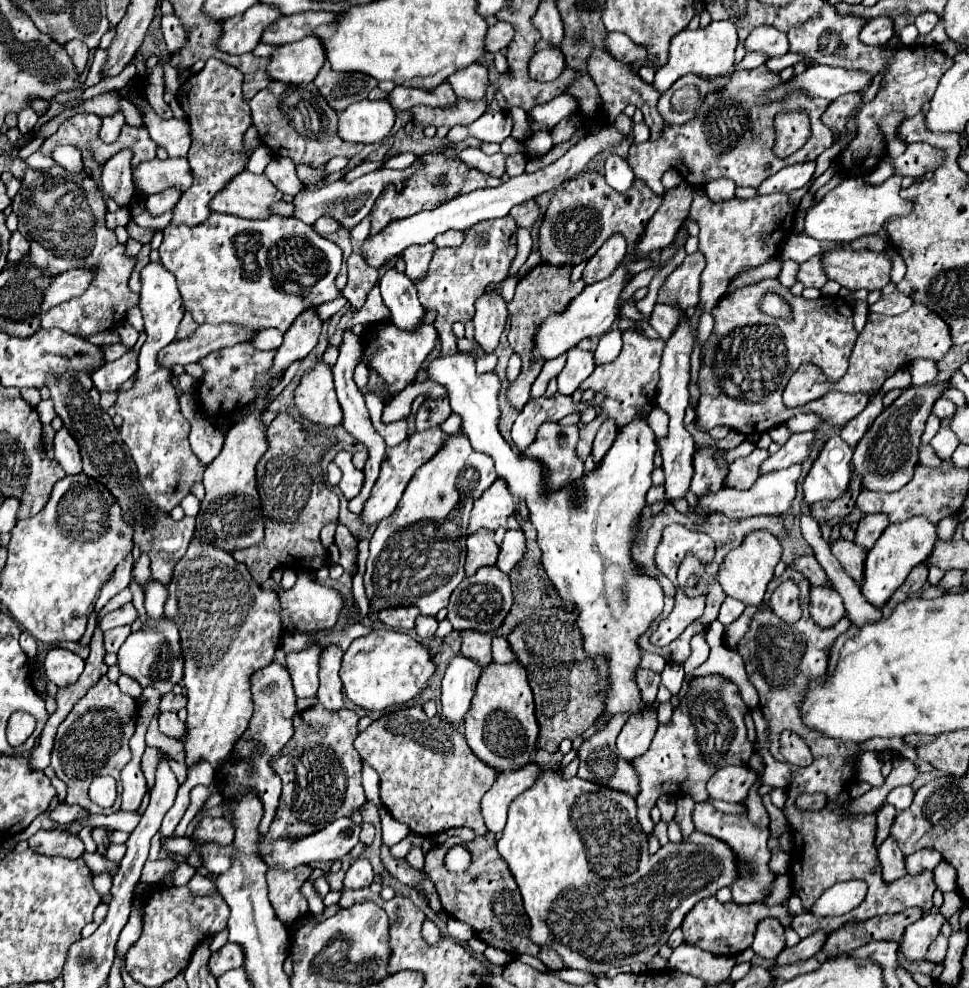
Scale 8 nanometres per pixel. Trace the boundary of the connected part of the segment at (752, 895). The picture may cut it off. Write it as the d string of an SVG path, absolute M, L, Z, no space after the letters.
M709 800L695 804L693 824L695 824L695 830L711 834L711 836L727 842L733 848L733 852L737 854L737 860L739 860L739 882L735 882L731 886L731 890L733 890L733 902L737 902L737 904L761 902L765 898L765 894L767 894L769 884L775 878L773 874L769 874L769 868L767 868L767 862L771 858L771 852L767 848L769 830L767 828L755 828L747 820L745 814L723 814L723 812L715 810Z

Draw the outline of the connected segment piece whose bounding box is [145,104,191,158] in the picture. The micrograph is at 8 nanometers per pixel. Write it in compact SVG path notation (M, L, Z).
M147 104L145 122L151 132L153 142L157 142L157 146L165 148L169 152L169 156L179 156L179 158L187 156L189 146L191 146L191 134L189 134L187 120L183 120L183 118L163 120L163 118L155 116L151 106Z

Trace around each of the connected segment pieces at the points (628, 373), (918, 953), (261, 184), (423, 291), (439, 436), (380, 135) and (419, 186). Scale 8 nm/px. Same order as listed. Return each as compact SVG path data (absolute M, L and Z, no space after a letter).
M625 330L622 333L623 347L621 354L617 356L617 360L613 360L611 364L601 364L593 370L593 374L581 384L583 390L591 388L597 392L605 392L607 400L601 404L601 414L587 424L585 428L581 428L581 436L577 442L577 454L581 460L585 460L591 452L591 444L593 438L597 434L597 428L601 426L601 422L605 418L613 418L617 422L617 426L625 426L627 422L631 422L635 418L635 414L651 410L655 404L655 396L657 396L657 382L659 382L659 360L661 360L661 350L665 346L665 342L661 338L647 338L643 332L637 330Z
M925 912L921 920L905 928L905 934L899 942L899 954L909 962L923 962L929 944L937 938L945 922L947 920L941 912Z
M243 170L211 200L209 208L241 218L269 218L271 204L279 200L283 200L283 194L267 180L265 174Z
M505 216L501 220L487 220L471 226L465 234L465 242L459 248L439 248L433 254L433 260L429 264L429 274L421 278L421 282L415 282L419 292L419 302L425 306L425 310L435 310L437 318L433 322L435 330L441 336L441 354L457 354L455 334L451 330L453 322L471 322L475 314L475 300L481 296L481 292L493 284L503 282L509 274L511 262L517 254L517 240L515 240L515 220L511 216Z
M431 426L431 428L425 430L425 432L415 432L411 438L403 440L399 446L387 448L385 460L383 460L383 464L381 464L381 474L379 474L379 478L377 478L373 490L371 490L371 496L369 496L369 500L365 502L365 508L363 508L363 512L361 512L361 518L363 518L365 524L381 522L383 518L387 518L387 516L395 510L395 506L397 506L397 502L399 502L403 490L407 488L409 480L413 478L413 474L415 474L425 462L429 462L429 460L435 456L437 450L441 450L441 446L445 444L445 440L449 440L449 434L445 434L439 426Z
M361 100L339 114L339 136L347 142L381 142L393 128L395 110L387 100Z
M427 154L425 156L425 168L421 172L413 174L411 178L407 178L401 184L401 188L393 186L393 184L385 186L381 198L377 200L377 204L373 208L371 234L377 234L379 230L383 230L393 220L413 216L413 214L417 214L421 210L433 210L433 208L441 206L443 202L453 200L453 198L457 198L461 194L467 194L467 192L473 192L473 190L479 190L479 188L493 188L493 186L499 186L499 184L501 184L501 178L493 178L489 174L481 174L479 170L469 168L461 160L443 158L441 154L439 156Z

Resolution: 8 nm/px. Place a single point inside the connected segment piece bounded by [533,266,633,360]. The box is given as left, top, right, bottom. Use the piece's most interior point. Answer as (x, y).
(590, 314)

